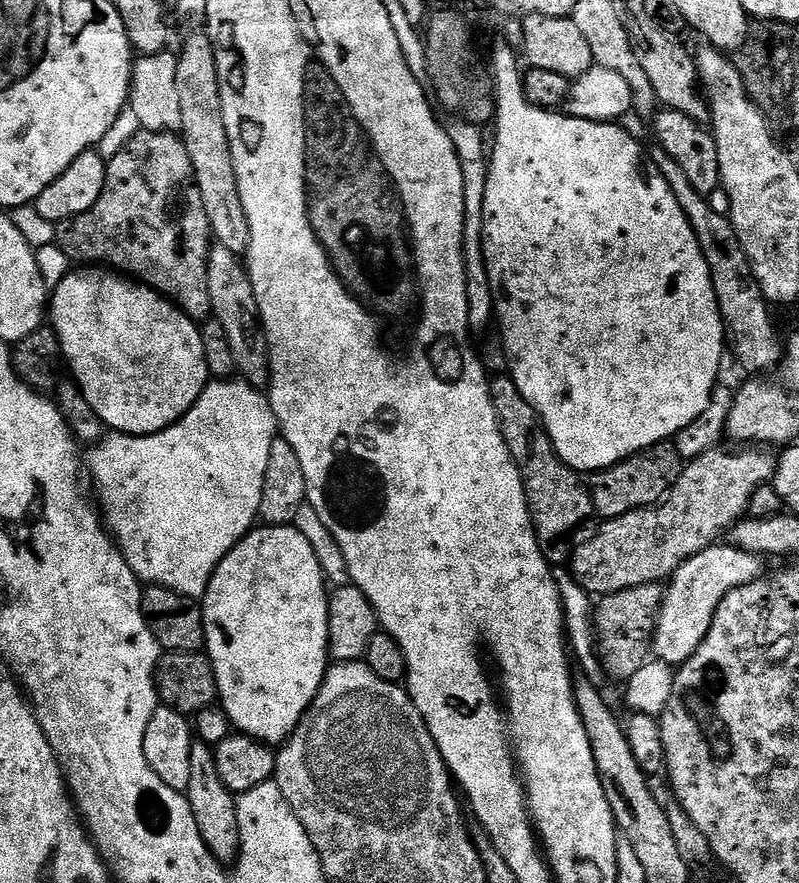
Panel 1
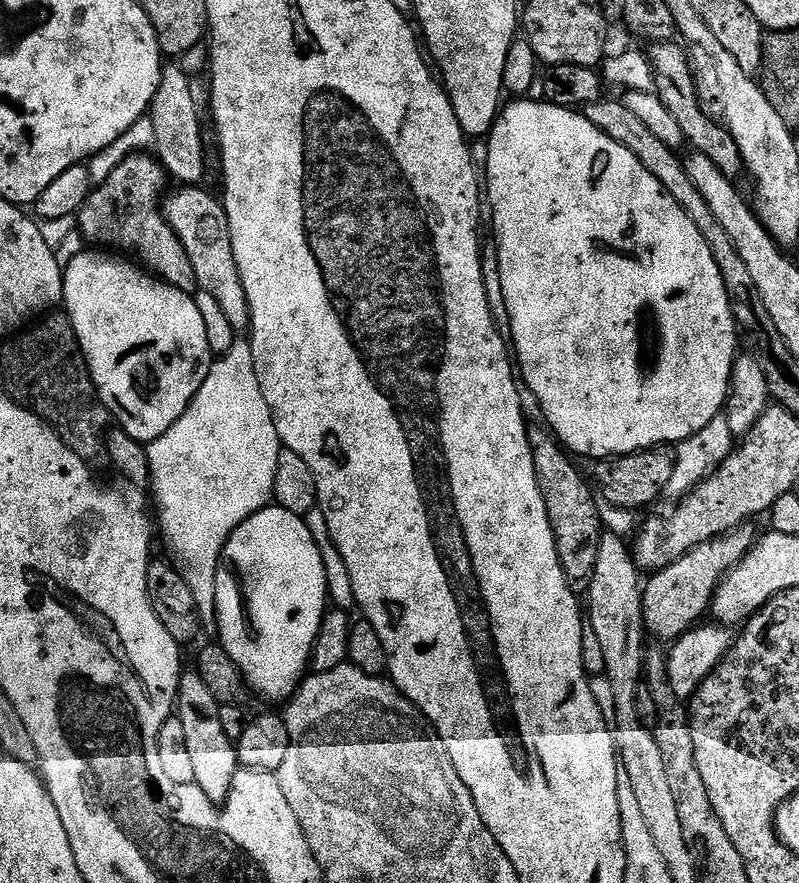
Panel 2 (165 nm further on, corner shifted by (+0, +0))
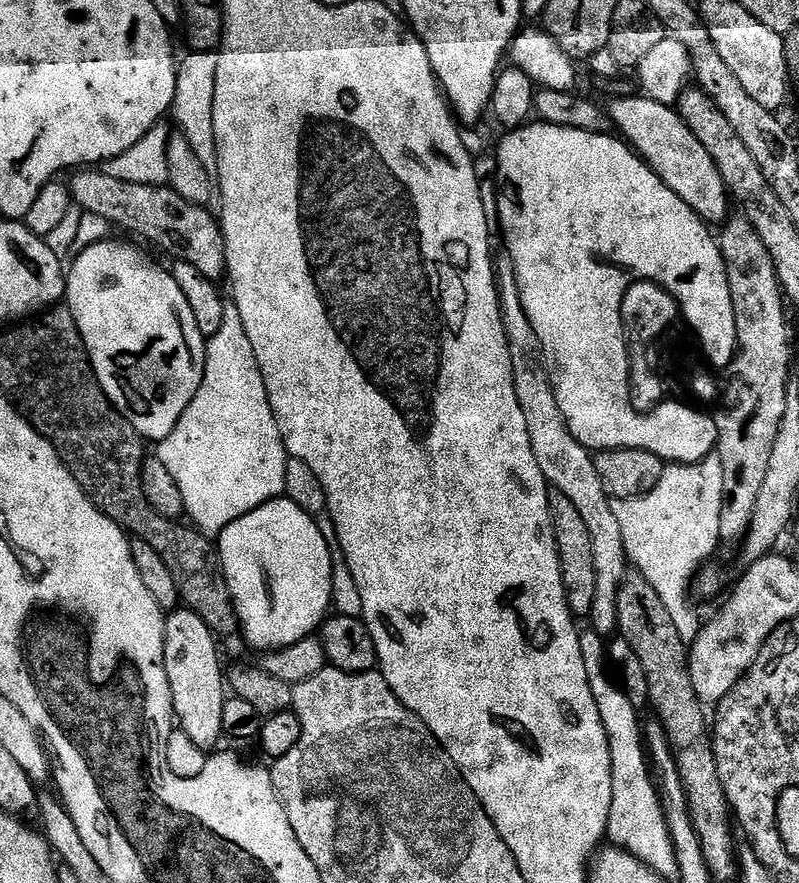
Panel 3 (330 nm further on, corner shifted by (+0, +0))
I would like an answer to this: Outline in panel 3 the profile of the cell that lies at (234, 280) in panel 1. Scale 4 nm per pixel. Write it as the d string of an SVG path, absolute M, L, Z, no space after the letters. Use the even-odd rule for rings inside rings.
M80 170L75 173L72 181L67 181L67 188L72 193L72 202L81 212L99 214L106 218L110 226L116 224L165 248L172 258L182 262L190 262L190 266L202 270L206 278L220 282L225 279L228 271L224 230L219 219L208 213L207 207L191 204L179 197L169 186L154 184L135 184L122 182L122 178L110 178L102 170Z

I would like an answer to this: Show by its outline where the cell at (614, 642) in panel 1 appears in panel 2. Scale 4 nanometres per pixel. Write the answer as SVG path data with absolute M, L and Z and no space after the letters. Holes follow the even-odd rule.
M741 526L724 536L707 540L694 551L678 558L678 562L674 562L669 568L662 568L649 575L642 588L644 628L649 633L652 631L658 639L668 640L667 642L675 642L685 632L692 631L711 609L712 597L715 596L716 587L724 579L724 575L739 560L743 560L757 539L758 532L752 526Z

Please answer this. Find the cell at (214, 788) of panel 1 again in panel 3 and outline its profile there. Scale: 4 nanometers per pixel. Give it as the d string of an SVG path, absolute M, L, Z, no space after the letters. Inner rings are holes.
M180 606L176 611L167 613L164 621L164 665L166 678L170 682L172 710L178 721L179 731L185 732L194 742L194 746L211 750L222 740L222 706L226 699L226 672L220 669L220 652L216 649L217 637L213 636L206 622L198 618L189 608Z

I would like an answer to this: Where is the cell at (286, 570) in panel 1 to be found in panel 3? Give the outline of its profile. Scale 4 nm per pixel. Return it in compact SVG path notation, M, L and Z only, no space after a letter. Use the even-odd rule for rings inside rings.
M277 498L250 510L242 518L230 522L218 537L220 566L236 607L239 635L260 654L277 652L302 638L313 635L324 623L332 608L332 563L328 540L318 530L316 516L302 510L293 500Z

